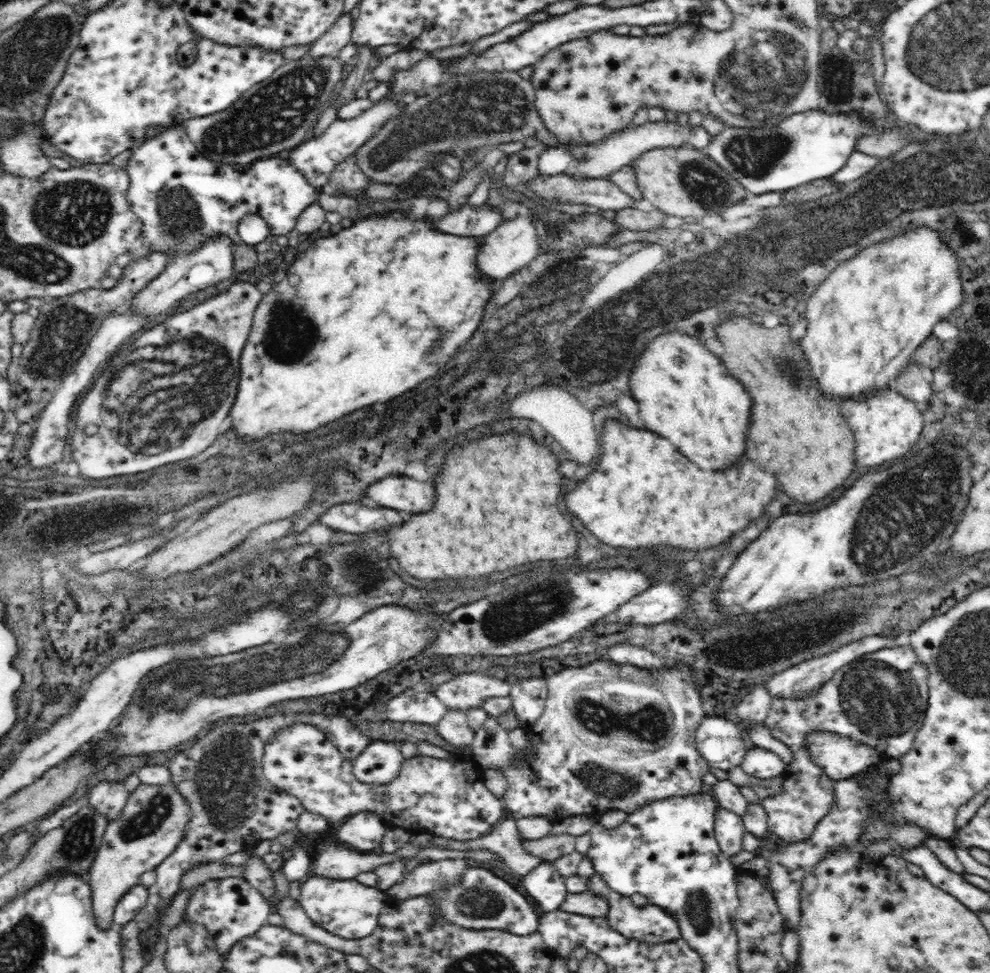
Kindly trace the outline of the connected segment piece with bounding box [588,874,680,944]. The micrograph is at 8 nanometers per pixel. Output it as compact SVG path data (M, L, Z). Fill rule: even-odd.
M597 874L589 878L588 885L590 891L608 902L609 909L605 916L608 925L626 938L650 944L662 944L680 939L678 921L666 909L650 902L642 907L634 905L629 896L622 896L614 892Z

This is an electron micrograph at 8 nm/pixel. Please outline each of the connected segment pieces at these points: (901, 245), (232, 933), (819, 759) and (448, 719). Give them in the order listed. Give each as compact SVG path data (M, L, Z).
M928 228L874 244L840 264L810 296L806 306L806 334L800 342L812 376L820 382L822 392L842 400L890 387L897 374L913 362L914 351L933 334L934 326L940 320L946 320L962 304L964 291L970 291L965 289L964 278L960 278L958 272L958 258L938 234Z
M228 877L207 880L196 885L188 899L182 921L206 927L213 933L213 943L216 945L218 954L224 957L236 942L252 936L262 926L269 925L268 918L271 912L266 897L246 879Z
M832 732L808 734L806 749L813 762L835 782L844 780L880 764L884 758L873 748Z
M447 710L440 722L435 725L440 736L456 750L472 746L475 732L468 724L467 714L461 710Z

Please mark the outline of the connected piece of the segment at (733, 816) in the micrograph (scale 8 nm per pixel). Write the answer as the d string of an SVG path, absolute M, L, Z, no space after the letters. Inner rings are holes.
M718 806L714 822L714 837L722 852L729 857L738 854L742 850L742 838L747 831L741 815Z

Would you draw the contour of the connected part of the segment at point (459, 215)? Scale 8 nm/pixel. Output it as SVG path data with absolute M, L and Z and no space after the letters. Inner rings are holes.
M486 202L480 210L466 204L460 210L446 214L434 223L435 229L444 234L482 238L490 234L502 221L502 215Z

